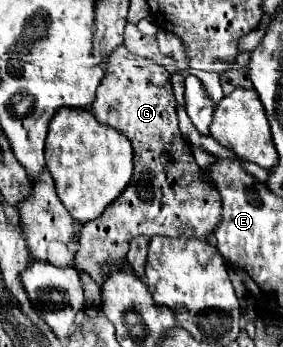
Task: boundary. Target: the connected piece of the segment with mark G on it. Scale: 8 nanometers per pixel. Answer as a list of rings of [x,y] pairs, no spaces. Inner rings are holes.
[[[119,45],[107,57],[105,77],[101,81],[101,87],[97,89],[97,99],[91,105],[91,113],[97,117],[97,121],[115,127],[131,141],[133,155],[135,155],[133,157],[133,179],[129,181],[129,187],[105,209],[105,215],[101,215],[101,219],[93,219],[93,223],[85,223],[79,233],[79,251],[75,255],[75,269],[87,271],[97,281],[97,285],[103,285],[105,277],[121,269],[119,263],[127,255],[129,241],[133,237],[137,235],[181,237],[185,233],[187,237],[205,239],[221,223],[221,197],[215,191],[213,179],[205,175],[207,171],[195,163],[191,145],[187,143],[187,139],[183,139],[179,131],[177,101],[173,95],[173,87],[169,81],[159,87],[151,79],[171,79],[171,73],[165,67],[153,63],[151,59],[139,57],[127,51],[125,45]]]

